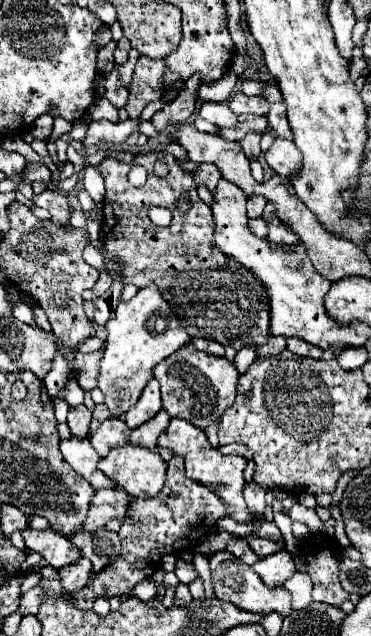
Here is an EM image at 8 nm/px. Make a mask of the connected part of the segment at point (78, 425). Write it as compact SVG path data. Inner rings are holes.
M79 405L75 409L69 409L67 425L71 429L71 435L77 439L89 437L89 425L91 425L91 411L85 405Z

